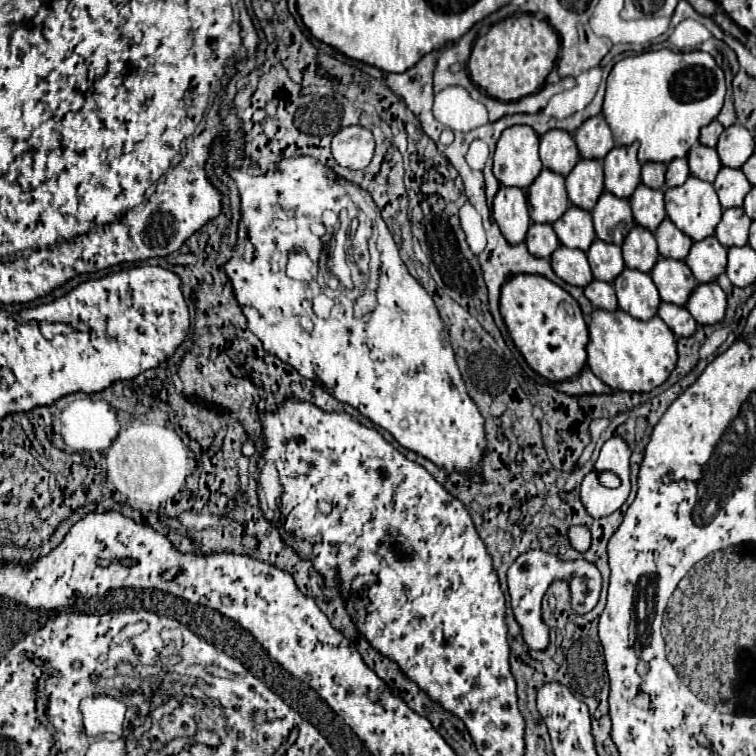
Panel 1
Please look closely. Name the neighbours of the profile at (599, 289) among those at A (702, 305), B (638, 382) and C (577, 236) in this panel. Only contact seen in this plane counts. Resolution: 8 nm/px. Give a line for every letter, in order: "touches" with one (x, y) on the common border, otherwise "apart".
A: apart
B: touches (607, 310)
C: apart

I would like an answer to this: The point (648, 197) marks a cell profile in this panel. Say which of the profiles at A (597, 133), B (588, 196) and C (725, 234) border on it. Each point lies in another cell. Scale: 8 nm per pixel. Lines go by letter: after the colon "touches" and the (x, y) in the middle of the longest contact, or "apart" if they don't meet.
A: apart
B: apart
C: apart

